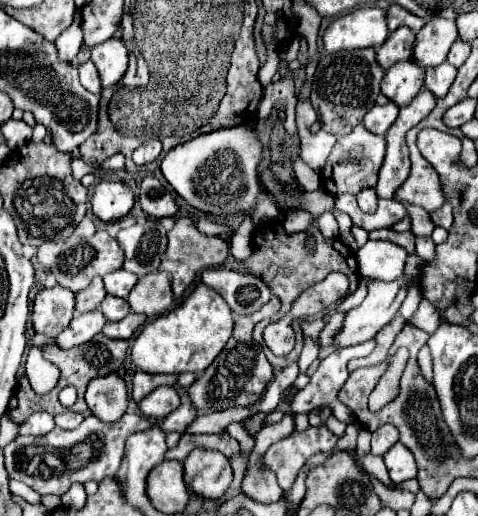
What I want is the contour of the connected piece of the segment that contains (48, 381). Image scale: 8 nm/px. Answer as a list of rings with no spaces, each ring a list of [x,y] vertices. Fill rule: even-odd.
[[[42,346],[31,347],[25,363],[25,373],[36,393],[51,391],[60,377],[58,367],[43,357]]]

